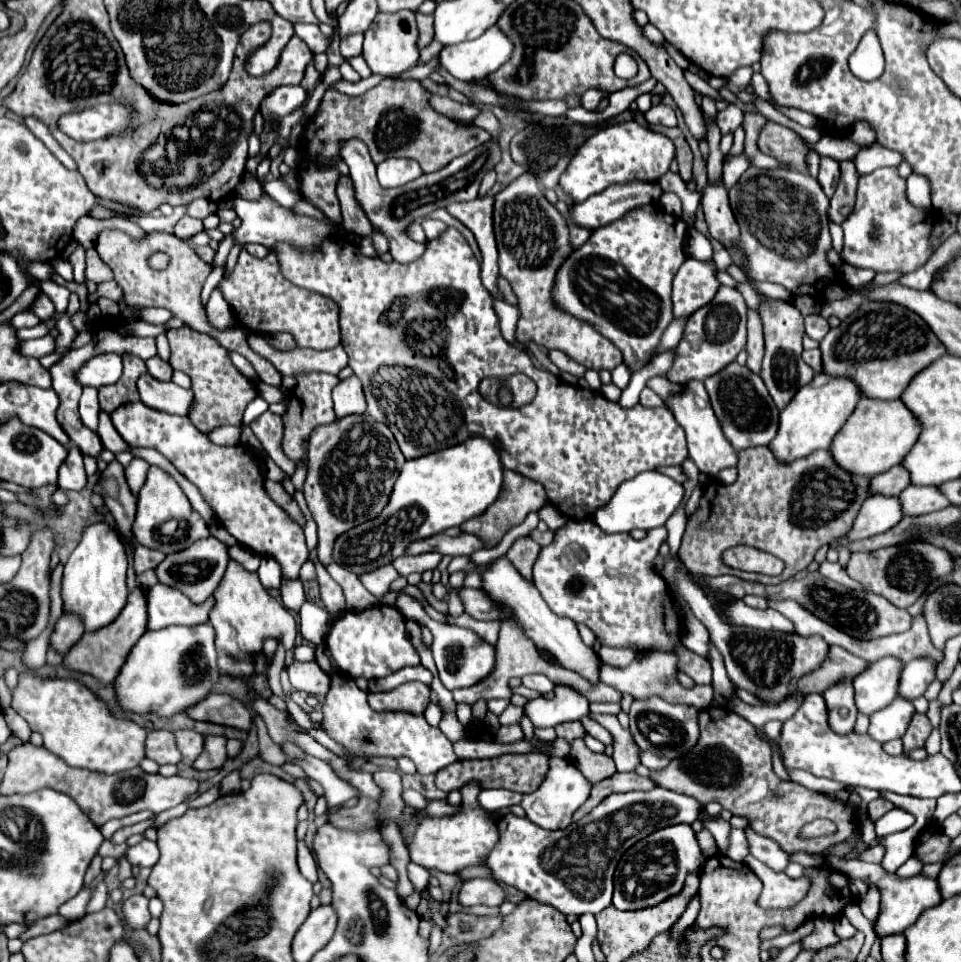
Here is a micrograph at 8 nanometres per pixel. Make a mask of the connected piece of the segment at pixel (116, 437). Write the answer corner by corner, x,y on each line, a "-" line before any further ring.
104,411
99,414
97,433
102,441
103,447
114,454
128,451
130,448
114,428
110,415

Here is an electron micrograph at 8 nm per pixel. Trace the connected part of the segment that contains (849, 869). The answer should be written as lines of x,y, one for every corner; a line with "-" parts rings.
828,856
826,858
828,866
834,868
834,870
840,870
844,872
848,878
862,878
864,882
874,882
876,888
880,890
880,916
878,916
878,922
876,922
876,932
878,936
888,936
888,934
900,934
904,932
906,928
910,928
914,924
914,920
926,910
926,908
932,908
936,904
942,902
942,896
940,896
940,890
936,888
936,878
930,878
926,874
918,874
918,876
912,876
912,878
900,878
896,874
888,874
880,864
870,864
870,862
860,862
856,858
850,858
846,860
844,856

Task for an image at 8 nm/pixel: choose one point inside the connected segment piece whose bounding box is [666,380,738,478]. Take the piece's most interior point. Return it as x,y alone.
708,447

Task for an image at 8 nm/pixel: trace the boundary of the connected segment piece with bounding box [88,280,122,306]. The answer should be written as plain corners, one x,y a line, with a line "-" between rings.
114,280
102,282
102,284
98,284
94,294
88,294
88,304
92,306
94,302
98,302
98,298
110,298
110,300
118,302
122,298
122,288

